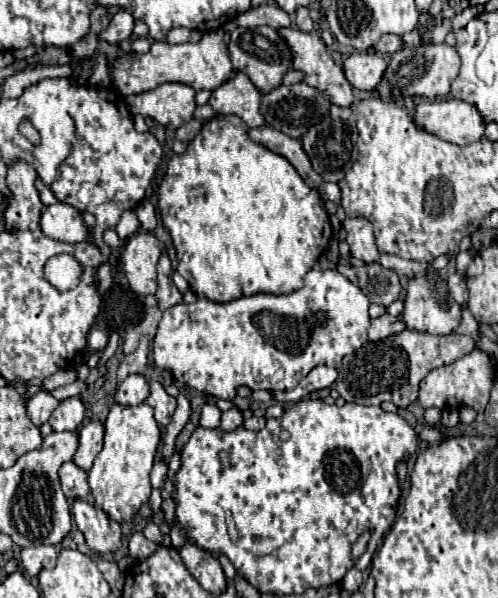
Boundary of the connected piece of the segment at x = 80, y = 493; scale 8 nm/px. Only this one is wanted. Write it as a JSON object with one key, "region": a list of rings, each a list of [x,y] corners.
{"region":[[[68,461],[60,467],[58,471],[60,475],[60,483],[62,483],[62,491],[66,497],[70,499],[86,499],[90,495],[90,487],[88,487],[88,475],[84,469],[80,469],[74,461]]]}

